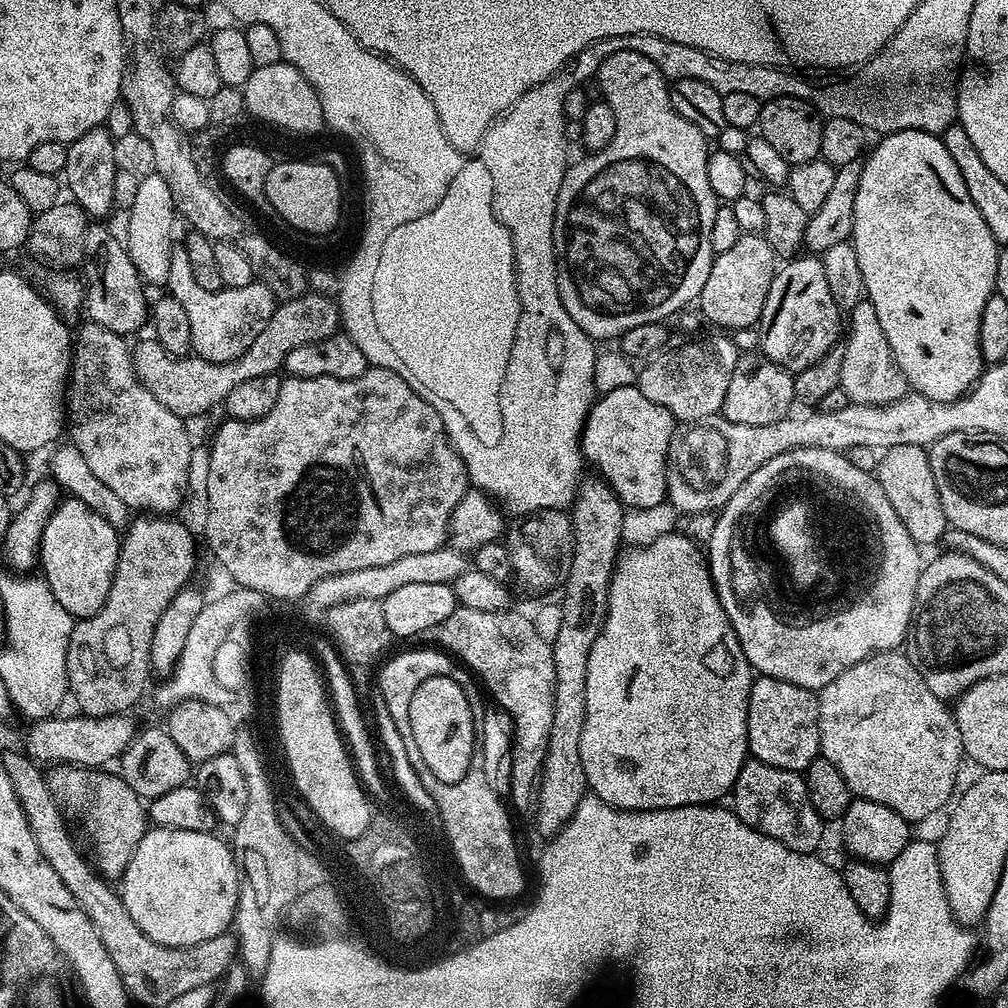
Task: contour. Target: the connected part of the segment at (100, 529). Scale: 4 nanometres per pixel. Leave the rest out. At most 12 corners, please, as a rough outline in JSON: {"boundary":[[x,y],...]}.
{"boundary":[[61,499],[39,567],[74,618],[110,594],[121,533]]}

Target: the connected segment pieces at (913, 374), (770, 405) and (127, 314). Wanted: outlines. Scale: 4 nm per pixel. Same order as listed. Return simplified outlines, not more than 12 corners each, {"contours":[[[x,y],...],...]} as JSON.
{"contours":[[[939,135],[879,137],[850,243],[900,373],[986,365],[1000,248]],[[741,354],[720,412],[766,426],[797,403],[793,373]],[[104,222],[84,243],[87,319],[131,337],[149,323],[146,285]]]}

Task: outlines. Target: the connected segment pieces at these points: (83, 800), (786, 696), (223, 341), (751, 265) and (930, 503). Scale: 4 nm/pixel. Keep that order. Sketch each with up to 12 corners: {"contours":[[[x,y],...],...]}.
{"contours":[[[58,764],[63,811],[84,823],[95,871],[119,881],[150,824],[123,776]],[[757,675],[751,759],[803,773],[820,755],[809,689]],[[183,246],[166,292],[186,310],[191,351],[231,364],[278,303],[259,282],[206,290]],[[760,234],[713,255],[698,312],[759,325],[778,257]],[[894,446],[874,475],[921,546],[950,525],[925,446]]]}

